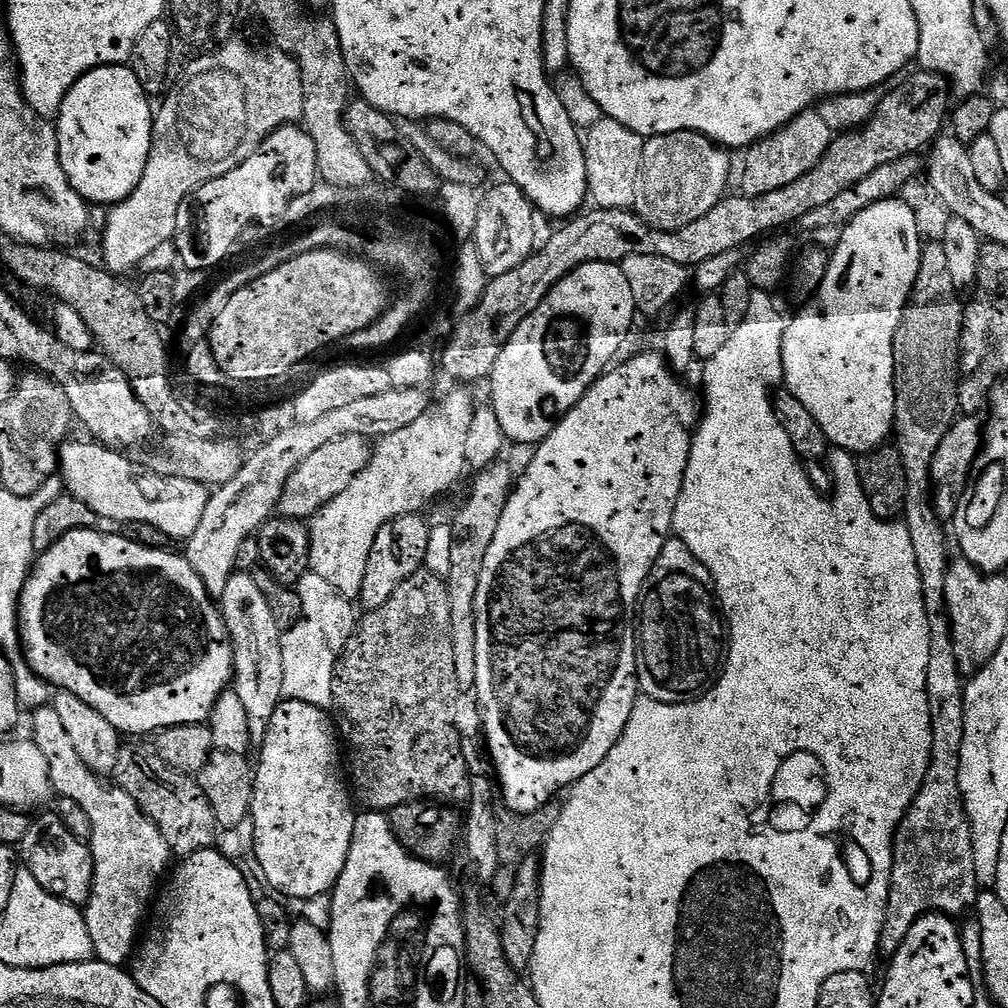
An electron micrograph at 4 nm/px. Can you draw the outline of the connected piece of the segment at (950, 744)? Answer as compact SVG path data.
M937 623L932 630L928 671L928 690L934 697L932 765L902 825L904 853L901 856L899 853L894 864L888 922L880 936L880 952L888 958L896 955L918 918L927 916L929 912L959 917L959 912L977 907L976 895L982 891L974 866L972 823L960 789L960 743L964 740L966 680L960 677L959 666L951 627L947 623Z

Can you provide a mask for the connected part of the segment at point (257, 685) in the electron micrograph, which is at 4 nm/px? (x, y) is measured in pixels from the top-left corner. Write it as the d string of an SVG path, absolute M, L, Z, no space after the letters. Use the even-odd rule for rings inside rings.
M237 570L228 579L222 597L222 608L226 613L226 623L236 650L234 690L241 696L249 721L256 723L257 720L261 726L267 725L271 720L286 692L283 686L283 652L280 644L282 628L276 625L277 613L274 608L266 608L268 600L262 600L264 592L262 586L254 586L254 582L246 578L246 570Z

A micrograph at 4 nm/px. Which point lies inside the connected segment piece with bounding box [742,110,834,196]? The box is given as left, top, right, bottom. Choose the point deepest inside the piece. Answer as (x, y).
(777, 161)

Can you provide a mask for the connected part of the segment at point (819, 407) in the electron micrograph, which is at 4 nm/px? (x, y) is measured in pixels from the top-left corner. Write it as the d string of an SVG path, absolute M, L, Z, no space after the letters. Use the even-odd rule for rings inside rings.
M900 198L883 200L858 214L851 222L845 224L839 233L840 245L834 248L831 255L828 273L821 284L819 291L807 301L808 304L796 317L791 317L787 325L784 339L784 370L787 391L814 414L818 426L822 426L824 437L831 445L837 449L853 454L871 454L877 448L885 447L889 443L896 427L896 393L898 391L898 349L896 346L896 332L900 328L900 323L904 317L904 310L912 299L912 287L916 284L916 279L920 273L920 258L922 255L922 237L919 232L918 222L915 220L914 210Z

